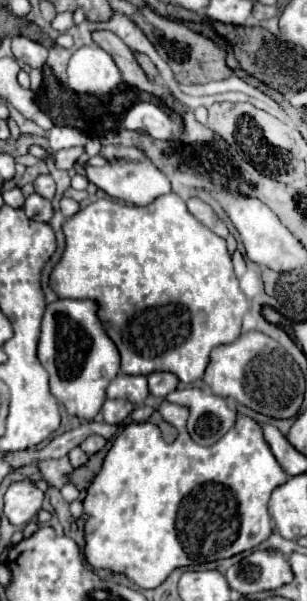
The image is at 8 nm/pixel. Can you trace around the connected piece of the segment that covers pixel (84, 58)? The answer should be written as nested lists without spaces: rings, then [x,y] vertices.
[[[95,44],[73,52],[67,76],[67,86],[79,94],[107,94],[121,82],[121,72],[113,58]]]

